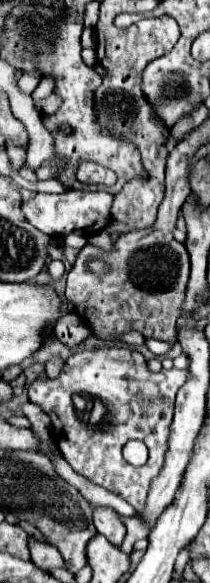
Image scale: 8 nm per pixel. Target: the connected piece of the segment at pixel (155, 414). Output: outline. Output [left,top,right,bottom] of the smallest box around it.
[31,347,187,513]

